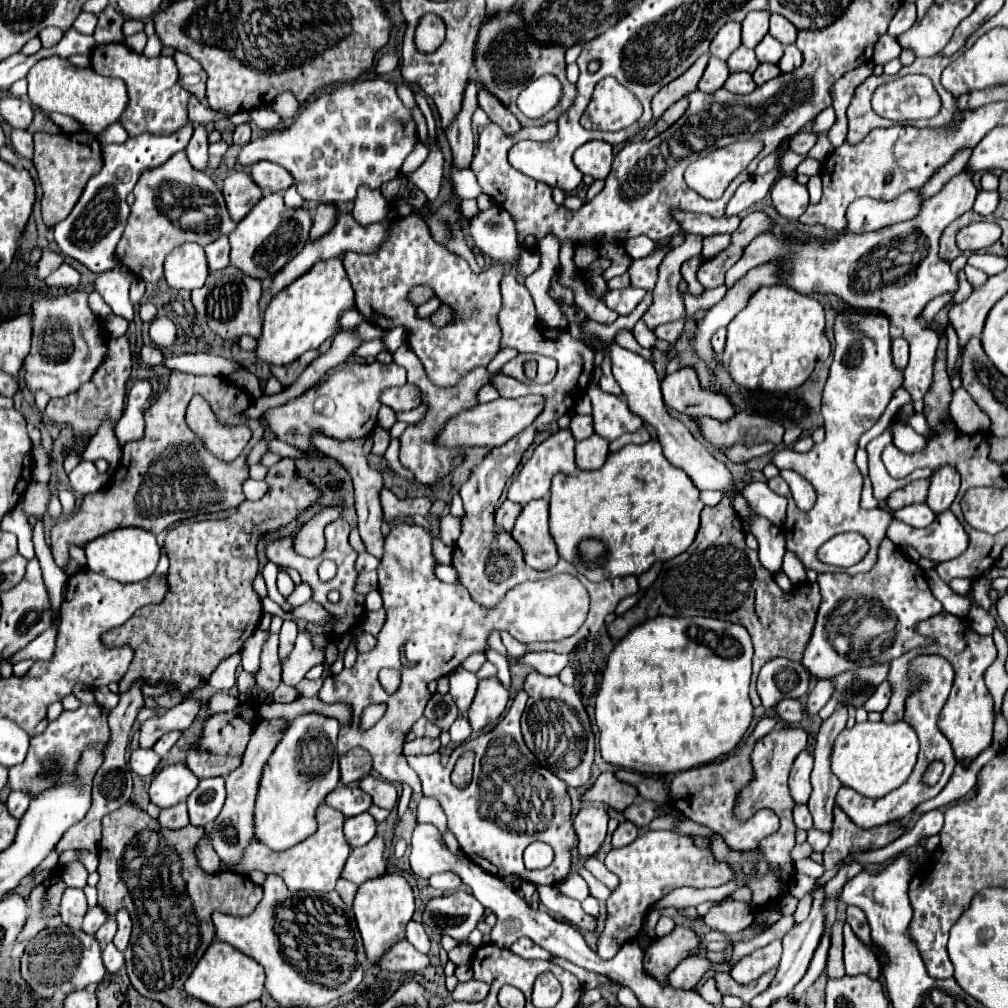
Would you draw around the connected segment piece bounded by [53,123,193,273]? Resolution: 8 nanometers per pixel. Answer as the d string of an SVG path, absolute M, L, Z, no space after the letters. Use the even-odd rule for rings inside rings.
M189 123L171 135L143 133L137 137L129 137L121 145L103 143L103 169L89 179L85 193L81 195L81 199L77 201L69 217L53 227L55 243L59 251L63 255L77 259L79 263L83 263L87 269L95 273L113 269L119 263L115 257L115 247L117 247L117 241L121 239L125 221L129 217L129 205L125 201L127 195L133 191L143 171L165 163L173 153L185 149L191 139L191 133L193 133L193 125Z

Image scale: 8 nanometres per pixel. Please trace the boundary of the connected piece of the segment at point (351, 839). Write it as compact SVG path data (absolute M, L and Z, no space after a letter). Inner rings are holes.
M361 813L345 821L345 839L351 845L351 849L369 843L369 839L375 833L377 833L377 823L369 813Z

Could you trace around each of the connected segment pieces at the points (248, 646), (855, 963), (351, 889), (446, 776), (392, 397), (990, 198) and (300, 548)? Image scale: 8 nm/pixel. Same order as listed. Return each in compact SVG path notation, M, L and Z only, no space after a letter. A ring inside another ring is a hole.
M257 629L257 631L245 641L245 645L243 645L243 649L241 649L241 655L243 655L241 665L243 665L245 671L255 673L255 671L259 669L259 653L261 653L261 647L263 647L263 643L265 643L267 639L269 639L269 631Z
M847 923L843 925L843 937L845 937L843 955L845 955L847 975L865 973L871 979L877 979L881 973L881 965L877 965L873 951L855 937L855 933L851 931L851 927Z
M341 877L341 879L337 881L337 887L335 887L335 889L337 889L337 893L341 895L341 899L351 907L351 905L353 905L353 897L355 897L355 893L357 893L359 887L355 887L351 881L345 881L345 879Z
M517 691L511 707L495 725L495 729L461 743L451 753L445 767L439 763L439 753L427 757L407 757L407 761L423 783L423 795L439 801L443 813L447 815L449 831L455 835L461 851L473 863L497 877L519 873L525 881L535 885L553 885L569 873L569 849L577 843L577 835L573 831L567 785L549 769L545 769L523 741L519 719L525 711L525 703L527 693ZM465 751L475 753L475 775L467 789L457 789L451 783L451 771ZM533 841L549 843L555 851L553 863L539 871L529 871L523 867L523 849Z
M407 382L404 386L387 389L381 395L381 403L389 405L397 413L403 413L415 409L421 403L421 393L415 385Z
M979 191L973 211L979 215L991 215L997 209L997 203L999 203L997 191Z
M323 509L315 519L303 525L293 541L295 553L301 555L319 555L323 551L323 527L335 521L341 515L339 509Z

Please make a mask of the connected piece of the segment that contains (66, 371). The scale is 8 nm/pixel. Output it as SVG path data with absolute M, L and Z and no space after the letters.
M75 289L69 293L61 293L57 297L41 297L41 299L31 303L33 337L31 337L29 357L25 357L25 361L23 361L23 369L25 369L25 385L33 395L37 391L45 391L51 397L67 397L69 393L77 391L83 383L91 381L93 371L97 371L101 361L105 361L107 337L103 333L101 319L91 311L87 297L89 297L87 291Z

